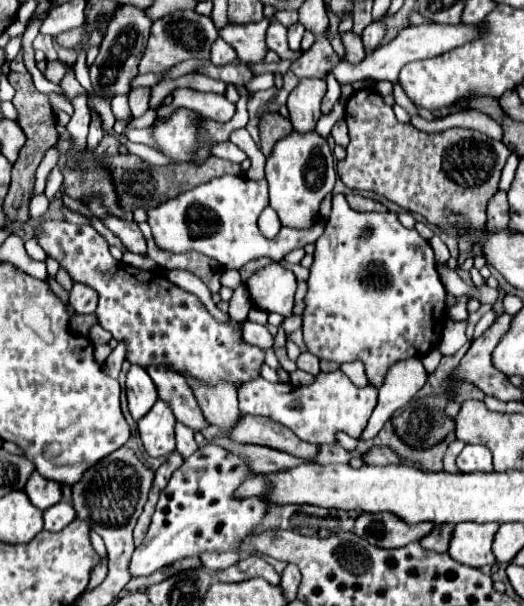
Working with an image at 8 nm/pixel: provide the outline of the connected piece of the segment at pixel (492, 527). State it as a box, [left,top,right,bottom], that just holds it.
[449,523,499,567]

